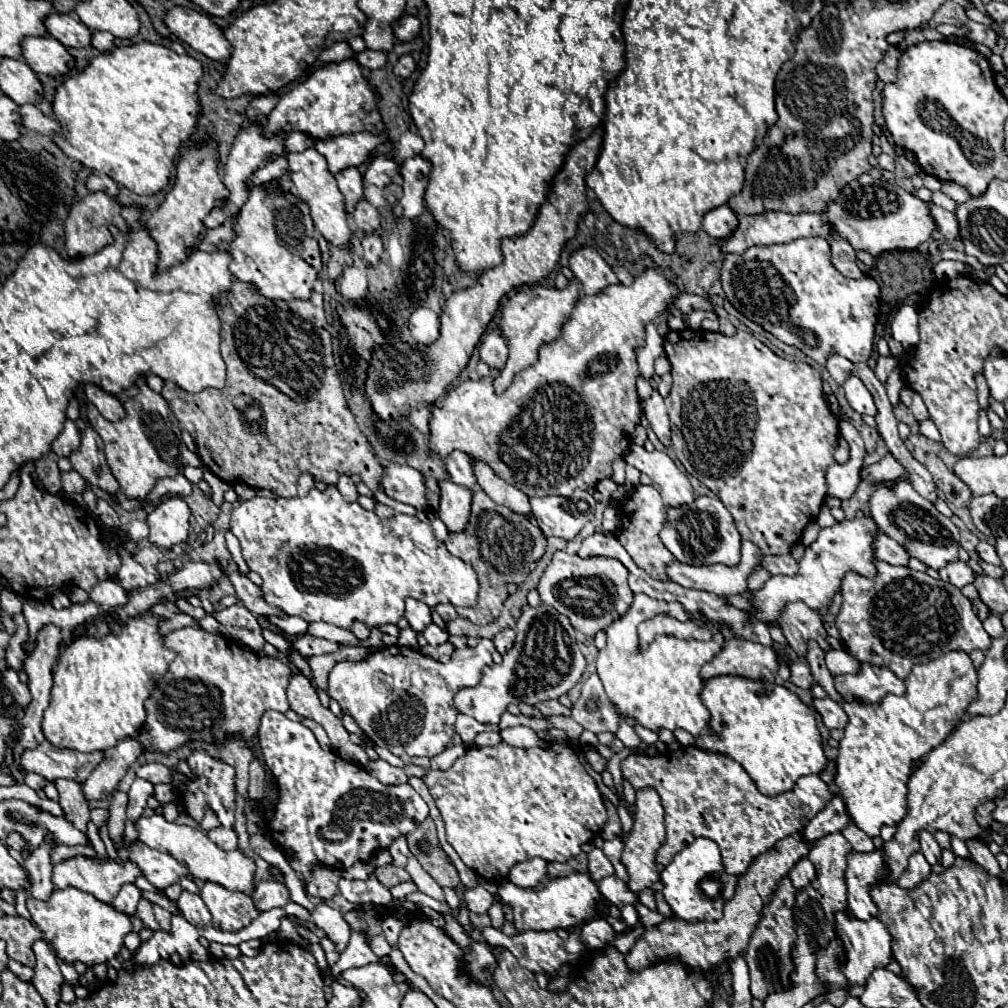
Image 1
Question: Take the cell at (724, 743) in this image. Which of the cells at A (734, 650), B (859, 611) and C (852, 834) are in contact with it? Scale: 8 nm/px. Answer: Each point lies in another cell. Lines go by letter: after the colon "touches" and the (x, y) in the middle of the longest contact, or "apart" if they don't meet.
A: touches (740, 676)
B: apart
C: apart

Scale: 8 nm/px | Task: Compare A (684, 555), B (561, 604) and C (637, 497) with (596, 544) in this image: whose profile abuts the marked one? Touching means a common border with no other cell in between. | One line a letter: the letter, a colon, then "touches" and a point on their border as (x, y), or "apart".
A: apart
B: touches (600, 556)
C: touches (622, 545)

